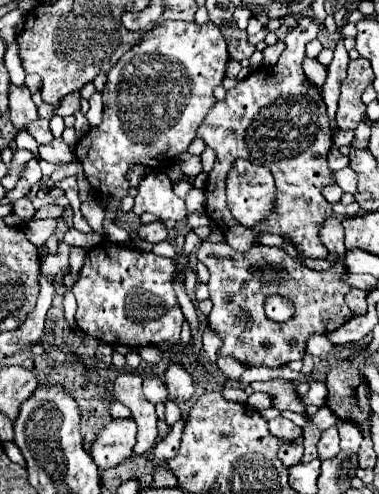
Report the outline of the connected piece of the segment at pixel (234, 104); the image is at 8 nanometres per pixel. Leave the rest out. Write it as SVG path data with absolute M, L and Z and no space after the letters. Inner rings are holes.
M303 19L285 37L285 51L279 61L267 69L259 67L229 89L225 101L215 103L197 131L197 137L201 137L217 153L215 167L211 169L205 187L205 211L235 251L245 253L257 243L259 233L273 233L291 239L309 259L329 259L329 251L325 251L319 231L325 219L333 217L333 209L321 193L325 187L335 185L333 171L325 161L325 155L333 145L333 131L329 127L321 91L305 77L301 67L305 59L305 45L315 39L317 33L319 23ZM239 157L269 167L277 185L277 207L273 215L253 229L245 229L233 219L225 199L225 179L233 161Z

